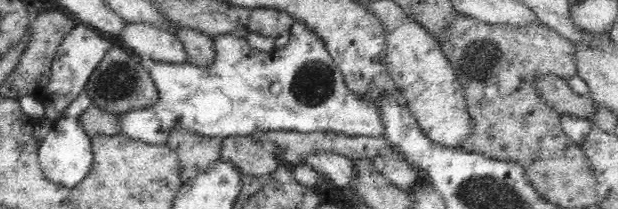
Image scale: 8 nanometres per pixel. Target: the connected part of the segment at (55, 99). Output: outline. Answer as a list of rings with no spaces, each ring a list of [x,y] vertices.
[[[78,23],[68,35],[59,43],[51,63],[50,81],[46,86],[46,99],[43,102],[44,118],[54,123],[64,115],[68,106],[85,89],[88,78],[105,53],[112,47],[112,39],[102,35],[92,27]]]

